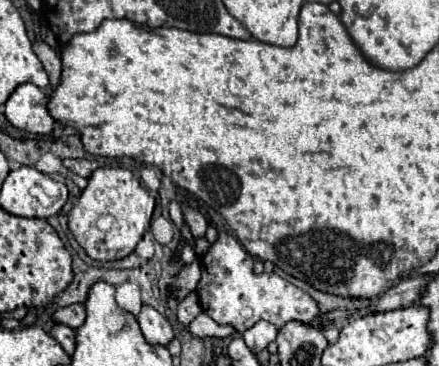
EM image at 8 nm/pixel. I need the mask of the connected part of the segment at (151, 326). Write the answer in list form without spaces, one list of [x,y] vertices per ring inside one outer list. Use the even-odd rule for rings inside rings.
[[[142,306],[140,314],[138,314],[138,324],[140,330],[146,338],[146,342],[150,342],[152,346],[166,346],[174,340],[174,332],[170,328],[170,324],[150,306]]]

